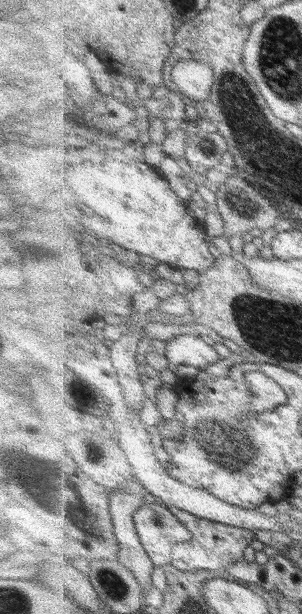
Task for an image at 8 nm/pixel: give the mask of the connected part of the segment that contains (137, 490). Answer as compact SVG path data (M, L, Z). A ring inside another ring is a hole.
M134 477L126 488L114 491L112 495L113 500L111 501L111 515L114 515L115 535L119 539L120 551L118 559L124 563L126 568L134 573L138 583L142 584L144 591L154 586L152 575L154 575L154 567L156 567L140 539L135 521L137 512L147 503L146 499L144 499L147 493L147 490L142 486L142 483L140 483L140 479Z

